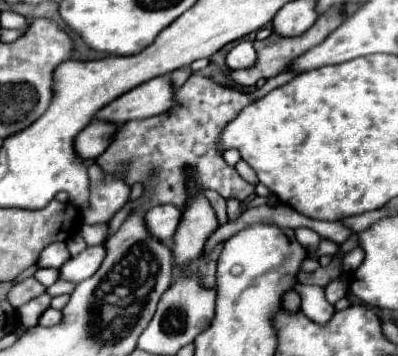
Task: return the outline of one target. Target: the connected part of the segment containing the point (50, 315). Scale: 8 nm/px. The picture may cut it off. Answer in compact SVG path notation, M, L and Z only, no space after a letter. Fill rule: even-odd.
M48 308L48 310L44 310L44 312L40 314L38 324L40 324L40 326L54 326L54 324L58 324L60 320L62 320L62 312L60 312L60 310L54 310L54 308Z

